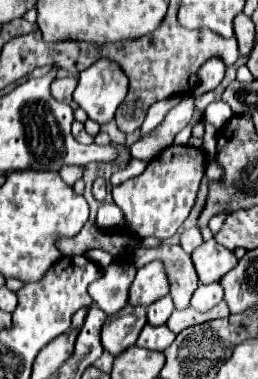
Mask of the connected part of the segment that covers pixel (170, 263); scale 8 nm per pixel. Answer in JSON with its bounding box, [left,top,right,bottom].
[134,242,198,310]

